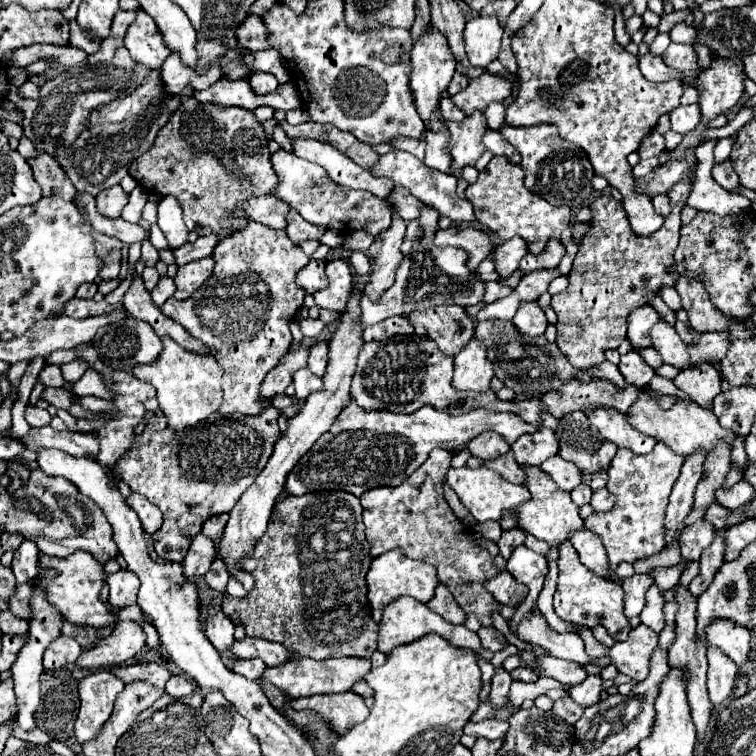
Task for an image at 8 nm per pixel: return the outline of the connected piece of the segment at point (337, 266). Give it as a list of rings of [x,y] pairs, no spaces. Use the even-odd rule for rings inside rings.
[[[332,260],[326,264],[326,276],[328,286],[324,290],[314,292],[314,300],[320,308],[328,308],[340,314],[346,310],[346,304],[354,288],[352,268],[344,260]]]

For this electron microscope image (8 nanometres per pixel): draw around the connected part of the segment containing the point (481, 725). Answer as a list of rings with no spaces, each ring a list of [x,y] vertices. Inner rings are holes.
[[[480,720],[480,722],[468,722],[464,726],[464,734],[472,734],[476,738],[486,738],[486,740],[500,740],[506,736],[508,722],[506,720]]]

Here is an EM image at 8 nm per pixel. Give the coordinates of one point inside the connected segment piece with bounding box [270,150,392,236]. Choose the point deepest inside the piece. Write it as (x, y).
(305, 186)

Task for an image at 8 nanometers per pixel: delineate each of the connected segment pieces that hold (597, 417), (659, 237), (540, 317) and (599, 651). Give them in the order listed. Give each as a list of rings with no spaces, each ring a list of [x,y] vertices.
[[[596,408],[596,410],[584,410],[590,422],[600,430],[600,434],[614,442],[618,448],[628,448],[634,454],[648,454],[656,440],[652,436],[646,436],[628,422],[628,416],[614,410],[614,408]]]
[[[692,180],[676,184],[668,198],[672,212],[664,226],[652,238],[640,238],[632,232],[624,208],[612,196],[600,196],[590,204],[592,220],[588,234],[582,236],[574,266],[568,274],[568,288],[552,296],[552,308],[558,316],[556,346],[576,368],[592,368],[604,360],[608,348],[618,348],[626,338],[626,318],[634,308],[648,304],[648,294],[662,286],[678,282],[674,268],[674,248],[680,238],[680,210],[686,206]]]
[[[528,302],[528,304],[522,304],[522,308],[518,308],[516,316],[512,318],[514,326],[518,328],[518,332],[522,336],[542,336],[548,322],[546,322],[546,314],[544,310],[536,304],[536,302]]]
[[[586,626],[577,627],[576,633],[582,637],[585,643],[585,651],[589,656],[594,658],[608,656],[607,648],[594,638],[590,628],[587,628]]]

